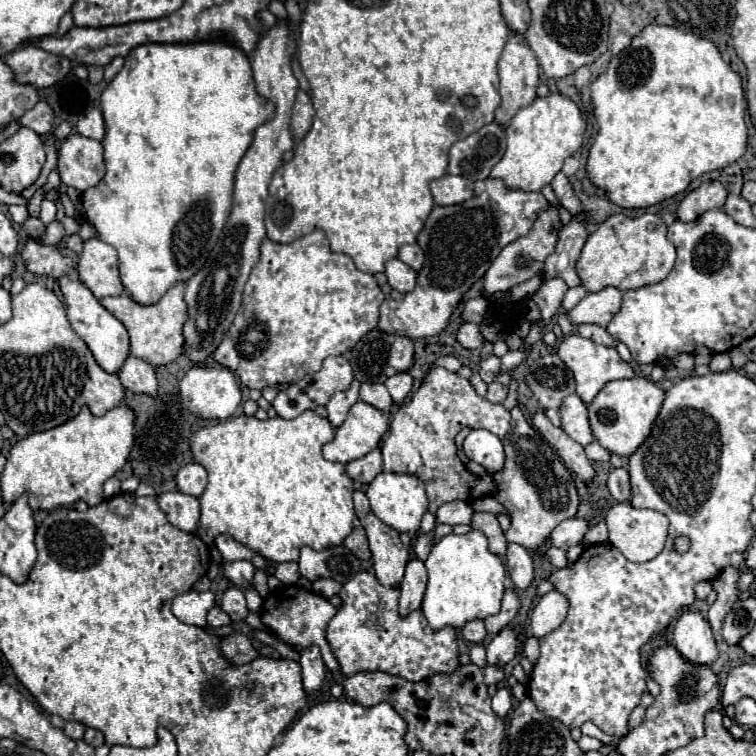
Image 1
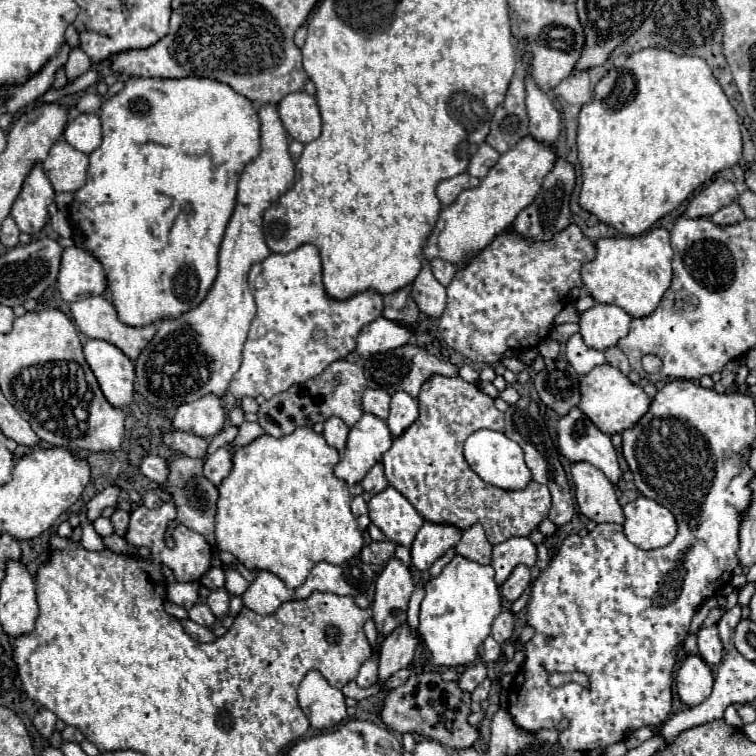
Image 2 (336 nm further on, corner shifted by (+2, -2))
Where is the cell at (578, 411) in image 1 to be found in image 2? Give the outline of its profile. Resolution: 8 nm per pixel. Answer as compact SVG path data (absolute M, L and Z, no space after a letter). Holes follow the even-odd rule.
M572 409L568 415L564 415L560 421L558 421L558 449L560 453L570 461L570 463L580 463L580 461L586 461L590 465L594 465L596 469L600 469L610 481L612 485L616 487L618 495L620 495L620 489L618 489L618 481L622 479L622 469L618 465L618 455L616 455L616 449L610 441L610 435L602 433L580 409Z

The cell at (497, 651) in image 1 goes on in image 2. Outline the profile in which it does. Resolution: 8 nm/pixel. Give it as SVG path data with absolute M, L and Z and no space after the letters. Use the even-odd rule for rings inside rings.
M484 663L470 665L470 667L466 667L464 673L460 675L460 679L458 679L458 687L460 687L462 691L472 693L484 679L486 679L486 667L484 667Z

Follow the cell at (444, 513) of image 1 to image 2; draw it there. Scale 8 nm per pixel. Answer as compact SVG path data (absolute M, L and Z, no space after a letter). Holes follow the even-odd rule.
M426 521L412 543L412 565L418 571L428 571L436 559L458 545L458 537L462 537L462 533L456 527Z

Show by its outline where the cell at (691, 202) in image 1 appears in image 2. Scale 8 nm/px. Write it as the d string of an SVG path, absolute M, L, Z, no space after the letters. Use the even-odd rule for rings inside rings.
M718 177L710 185L706 185L690 203L686 209L688 217L710 217L718 209L730 205L738 199L738 191L732 181Z

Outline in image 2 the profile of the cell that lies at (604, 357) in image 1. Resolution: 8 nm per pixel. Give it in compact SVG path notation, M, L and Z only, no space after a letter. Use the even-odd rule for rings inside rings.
M578 333L572 335L568 339L568 343L566 343L566 359L576 369L578 375L586 375L596 365L604 365L606 363L604 353L586 347L586 343L582 341L582 337Z

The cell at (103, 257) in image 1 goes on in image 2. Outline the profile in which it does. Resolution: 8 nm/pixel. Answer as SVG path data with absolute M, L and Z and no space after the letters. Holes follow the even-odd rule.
M68 247L62 253L58 275L60 297L68 303L88 295L102 295L106 289L106 275L102 263L80 247Z

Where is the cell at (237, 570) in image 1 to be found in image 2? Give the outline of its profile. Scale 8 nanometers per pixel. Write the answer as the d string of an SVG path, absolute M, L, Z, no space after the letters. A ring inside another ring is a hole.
M260 571L256 579L250 583L248 591L242 595L244 605L260 615L276 613L282 603L292 599L294 599L294 591L290 591L284 585L284 581L270 571Z

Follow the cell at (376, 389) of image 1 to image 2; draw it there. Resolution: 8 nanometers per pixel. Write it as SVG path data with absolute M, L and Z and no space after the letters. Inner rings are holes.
M366 389L362 399L362 409L364 413L372 413L386 421L390 413L390 395L380 389Z

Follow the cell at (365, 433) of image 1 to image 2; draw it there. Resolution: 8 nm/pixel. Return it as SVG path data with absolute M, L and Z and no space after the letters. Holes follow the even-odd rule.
M364 413L362 419L350 429L342 461L334 467L336 477L348 485L360 483L390 449L390 445L392 435L386 421Z

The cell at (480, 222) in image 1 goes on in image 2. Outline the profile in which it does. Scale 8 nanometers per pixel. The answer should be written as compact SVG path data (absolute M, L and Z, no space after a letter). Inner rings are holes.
M384 317L374 319L370 325L362 327L356 337L356 353L360 357L370 357L374 353L384 353L396 347L402 347L412 337L412 331L388 321Z

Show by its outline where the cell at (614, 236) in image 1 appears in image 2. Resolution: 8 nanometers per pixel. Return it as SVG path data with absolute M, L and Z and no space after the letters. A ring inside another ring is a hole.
M652 229L638 237L612 237L596 243L596 259L582 267L582 283L598 303L622 307L630 317L650 315L672 279L672 247L666 229Z

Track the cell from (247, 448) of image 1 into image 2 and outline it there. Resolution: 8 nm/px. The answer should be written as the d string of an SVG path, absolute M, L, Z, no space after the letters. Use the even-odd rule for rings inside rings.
M298 427L294 433L290 433L286 437L280 437L280 439L270 437L270 435L262 435L256 441L252 441L250 445L238 447L236 451L232 451L232 455L234 455L234 459L232 459L234 461L234 469L222 481L222 485L218 487L220 499L218 499L218 515L216 515L216 543L220 545L222 551L232 553L250 571L262 571L262 569L266 569L266 571L278 575L286 583L288 589L300 587L306 581L310 569L316 563L328 561L328 563L334 563L334 565L342 565L344 561L348 561L348 559L352 559L354 555L360 553L360 549L364 545L364 537L362 537L362 531L358 529L358 523L356 523L356 519L354 519L354 515L350 511L352 497L348 493L348 485L342 479L336 479L334 477L334 465L340 461L340 453L334 447L330 447L322 435L314 433L310 427Z

